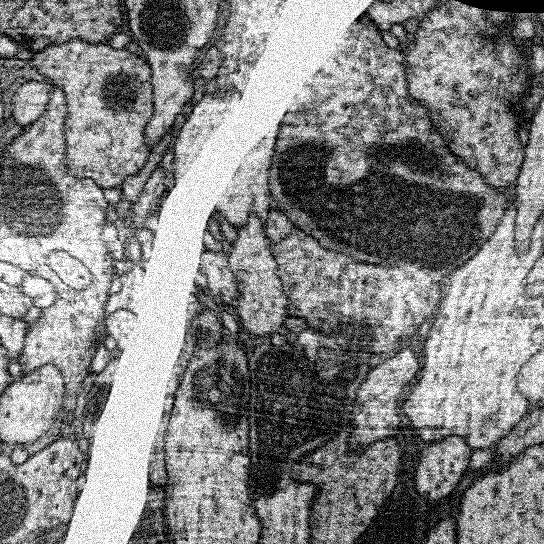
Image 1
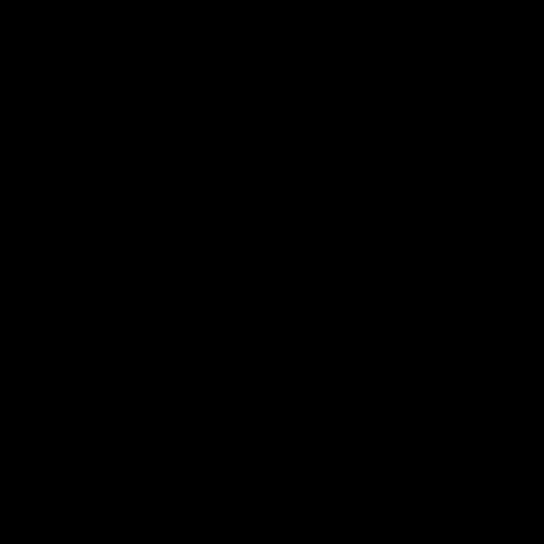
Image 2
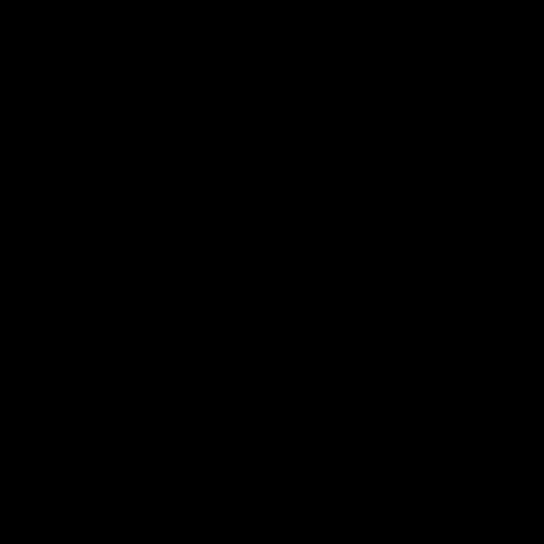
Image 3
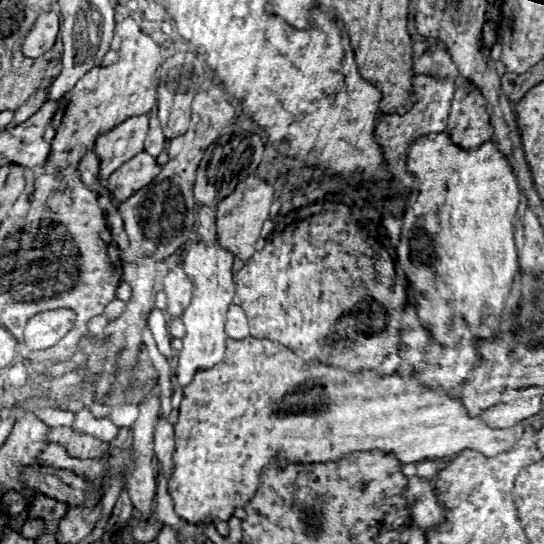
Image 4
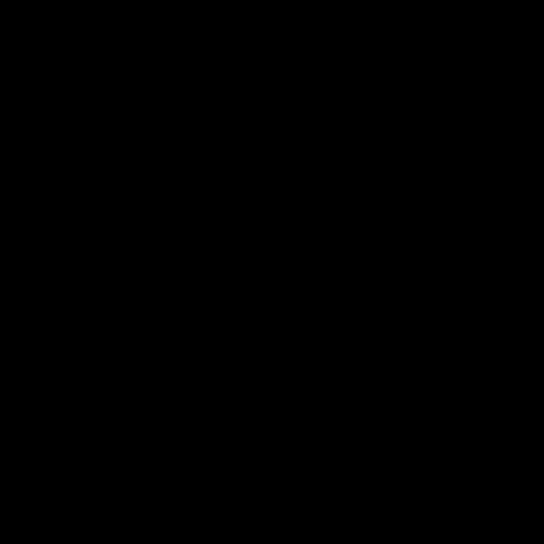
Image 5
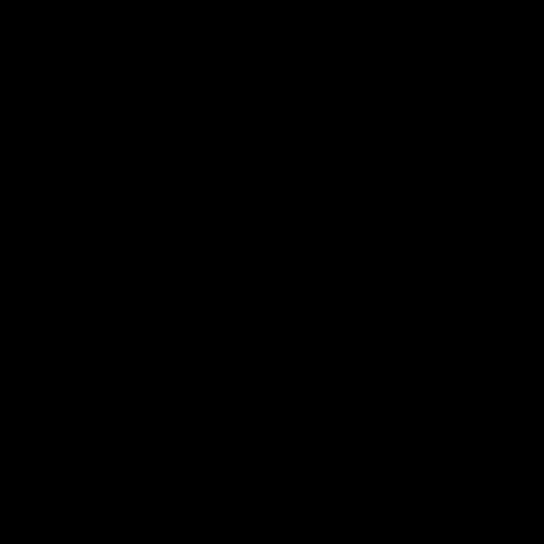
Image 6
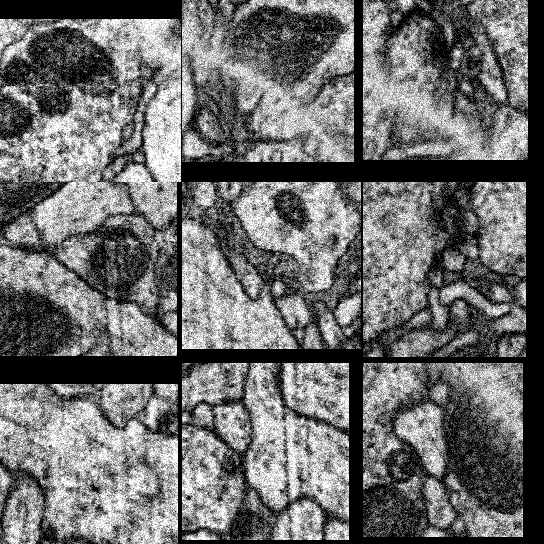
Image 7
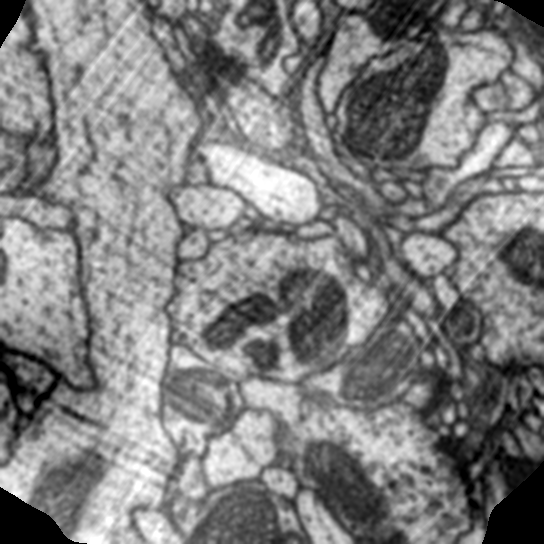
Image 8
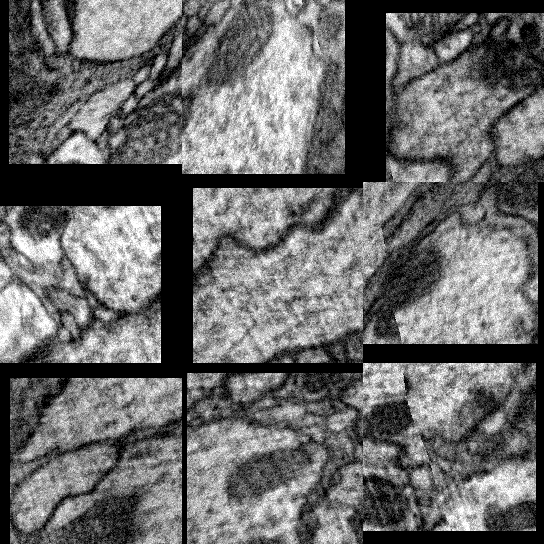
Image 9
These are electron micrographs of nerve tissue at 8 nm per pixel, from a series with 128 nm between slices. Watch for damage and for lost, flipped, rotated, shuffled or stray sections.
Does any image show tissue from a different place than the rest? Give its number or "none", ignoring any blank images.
9

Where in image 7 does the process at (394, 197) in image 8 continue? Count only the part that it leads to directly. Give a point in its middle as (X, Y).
(208, 17)

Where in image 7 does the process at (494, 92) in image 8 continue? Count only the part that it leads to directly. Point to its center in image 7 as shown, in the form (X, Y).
(509, 347)

